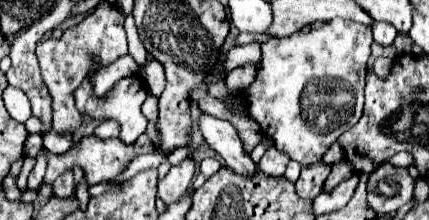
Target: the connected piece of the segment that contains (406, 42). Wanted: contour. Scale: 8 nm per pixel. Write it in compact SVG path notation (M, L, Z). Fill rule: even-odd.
M398 33L393 45L396 47L398 55L412 53L412 40L407 33Z

